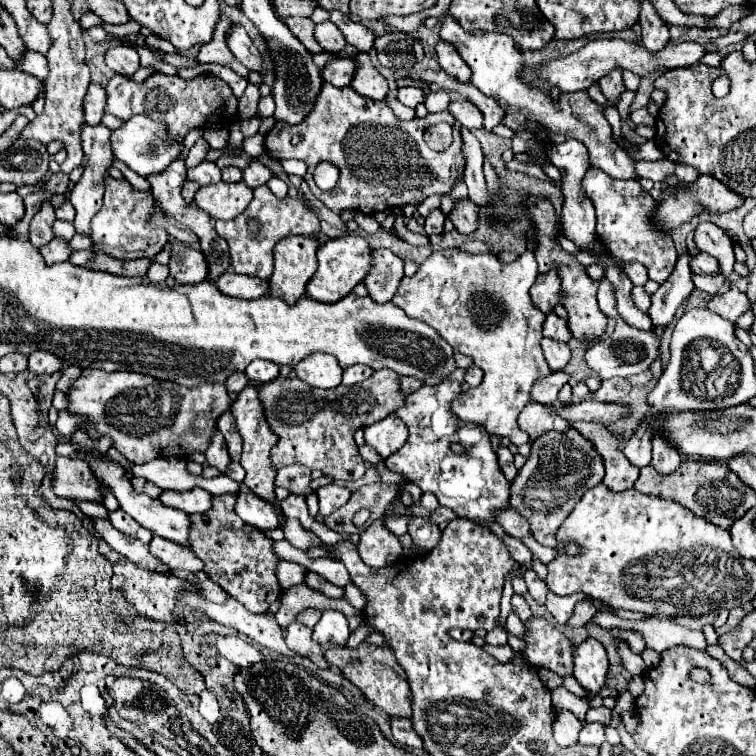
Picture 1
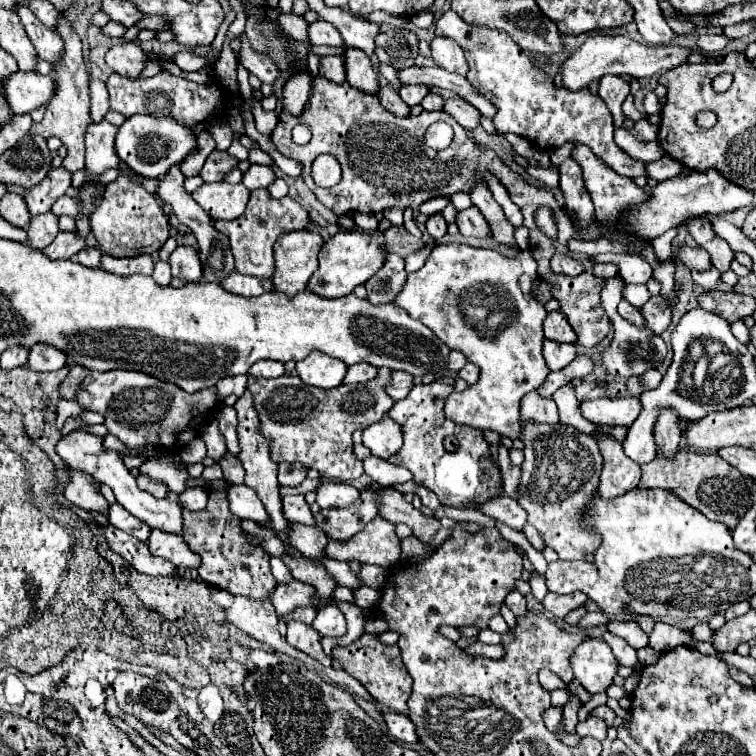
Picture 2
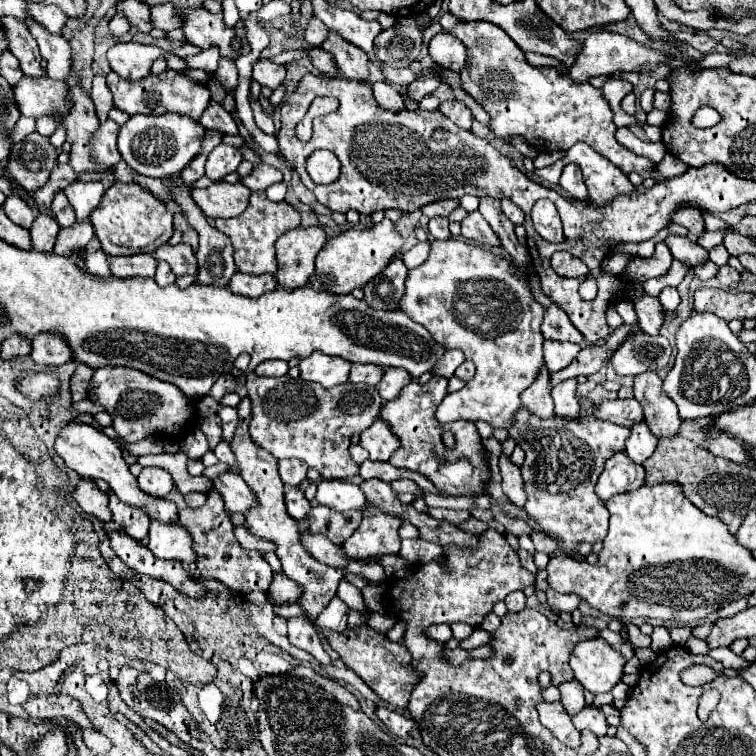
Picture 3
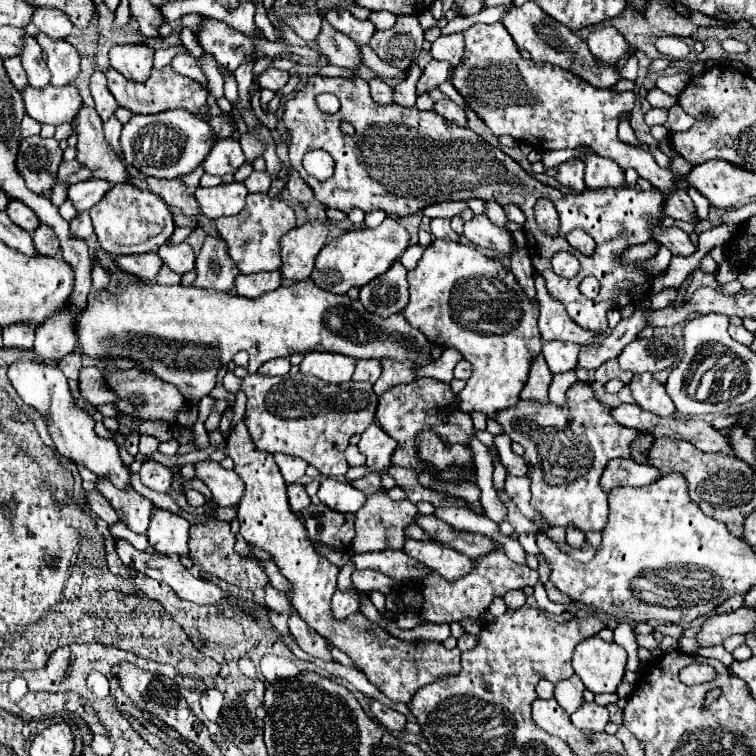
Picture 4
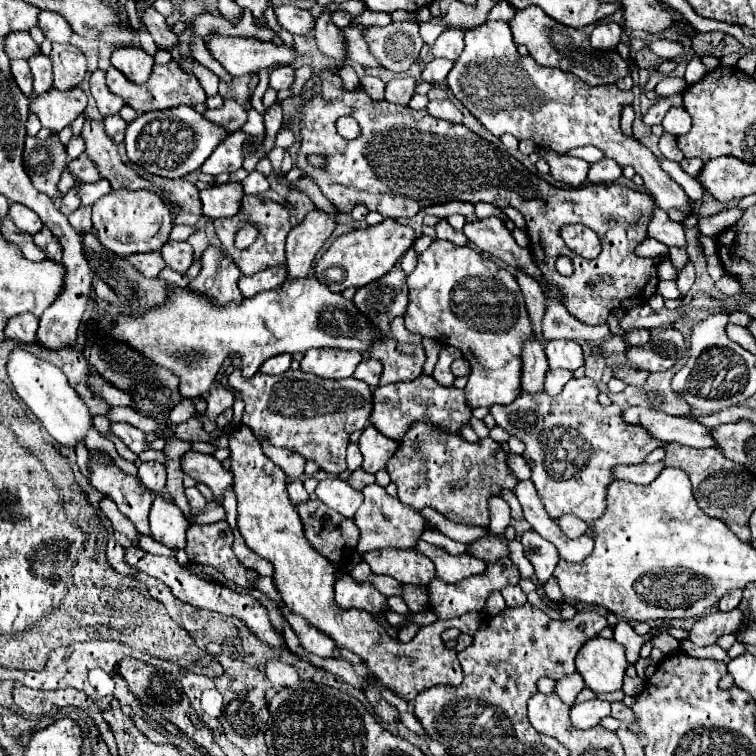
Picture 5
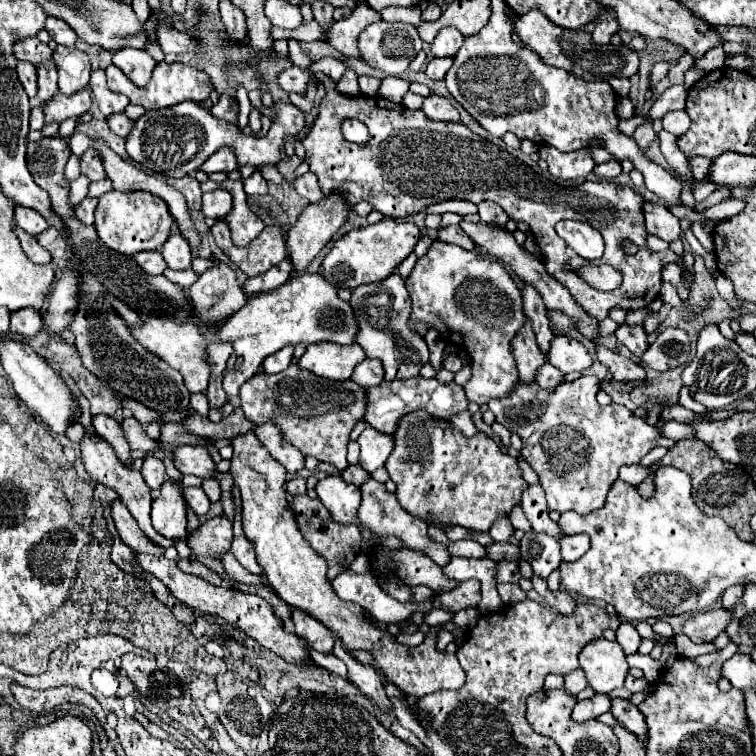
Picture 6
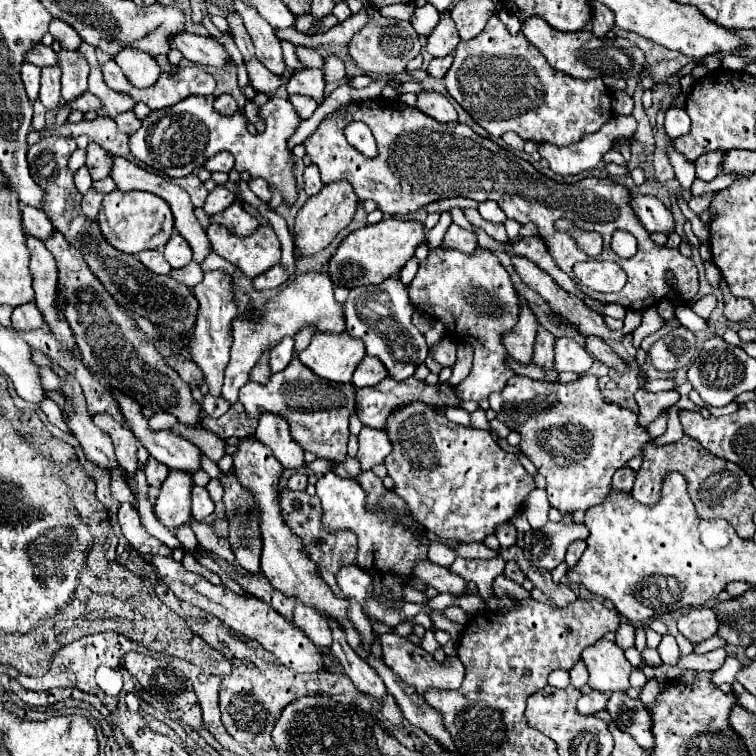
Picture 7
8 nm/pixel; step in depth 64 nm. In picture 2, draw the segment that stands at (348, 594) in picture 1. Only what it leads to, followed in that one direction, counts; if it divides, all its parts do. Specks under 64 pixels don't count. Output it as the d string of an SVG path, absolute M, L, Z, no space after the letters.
M360 586L360 588L354 588L354 604L360 606L360 608L374 608L378 598L380 598L380 590L374 590L370 586Z

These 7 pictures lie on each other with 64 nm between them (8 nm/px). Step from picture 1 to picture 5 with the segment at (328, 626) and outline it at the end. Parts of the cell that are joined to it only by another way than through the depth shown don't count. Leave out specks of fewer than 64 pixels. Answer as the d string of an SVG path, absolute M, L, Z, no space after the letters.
M350 576L336 580L334 592L336 604L340 604L340 608L360 608L372 614L382 614L386 608L386 596L382 596L370 584L354 582Z

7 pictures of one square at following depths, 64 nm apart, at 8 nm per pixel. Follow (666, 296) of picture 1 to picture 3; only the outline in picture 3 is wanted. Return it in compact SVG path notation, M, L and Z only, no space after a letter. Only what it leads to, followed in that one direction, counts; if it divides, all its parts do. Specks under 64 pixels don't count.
M642 296L640 300L634 302L636 314L638 314L638 324L648 334L658 334L664 324L664 308L660 308L658 302L660 300L652 298L652 296Z

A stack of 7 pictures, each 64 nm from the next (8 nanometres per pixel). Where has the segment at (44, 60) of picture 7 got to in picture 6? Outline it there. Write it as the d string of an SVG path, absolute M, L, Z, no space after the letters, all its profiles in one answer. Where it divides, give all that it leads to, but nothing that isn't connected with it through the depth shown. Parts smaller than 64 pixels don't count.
M28 38L28 40L16 40L16 48L12 48L16 60L28 60L32 64L38 64L42 60L52 58L52 50L42 44L38 38Z

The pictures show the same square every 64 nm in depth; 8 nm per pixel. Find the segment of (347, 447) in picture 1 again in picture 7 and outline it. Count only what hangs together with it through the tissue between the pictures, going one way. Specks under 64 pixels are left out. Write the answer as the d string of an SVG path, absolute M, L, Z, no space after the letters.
M294 356L294 360L282 372L270 376L268 384L256 384L250 380L246 386L242 386L240 402L250 418L260 418L264 412L284 416L284 420L288 420L292 438L302 446L302 450L332 462L346 460L348 424L350 416L356 414L356 386L352 382L336 384L324 380Z

